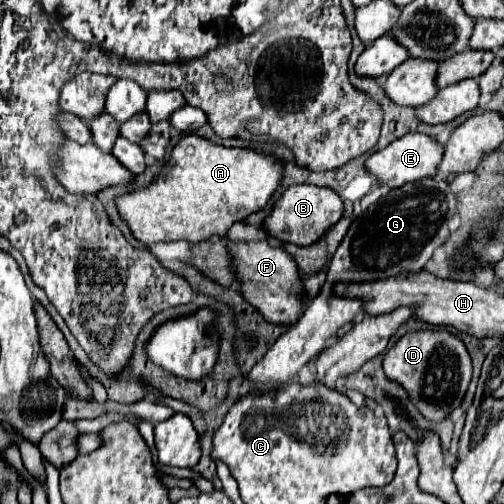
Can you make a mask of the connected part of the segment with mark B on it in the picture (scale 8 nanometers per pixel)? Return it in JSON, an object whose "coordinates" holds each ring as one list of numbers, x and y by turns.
{"coordinates":[[292,185,274,205,270,217,266,217,264,229,268,231,268,235,280,241,288,241,296,245,312,245,324,235,326,229,338,223,342,215,344,215,344,203,340,195,334,193,334,189,322,189,314,185]]}

